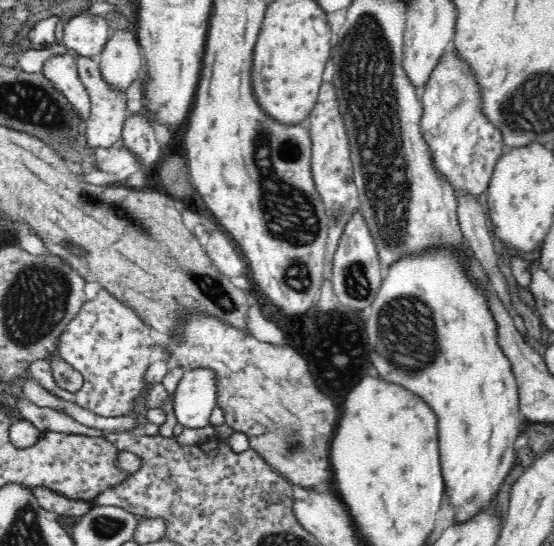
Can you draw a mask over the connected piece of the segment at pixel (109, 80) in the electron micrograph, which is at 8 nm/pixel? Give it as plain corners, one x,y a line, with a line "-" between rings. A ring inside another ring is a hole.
118,30
100,53
102,79
116,91
127,91
142,69
142,52
134,31

